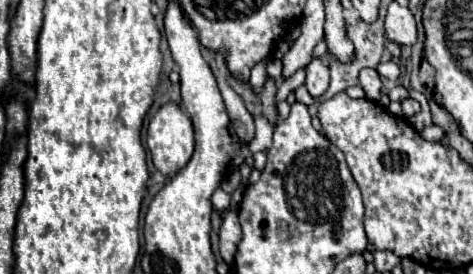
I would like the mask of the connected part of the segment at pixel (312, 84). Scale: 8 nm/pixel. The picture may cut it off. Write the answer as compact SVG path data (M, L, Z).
M312 59L306 67L306 89L308 93L318 99L320 95L326 93L330 81L330 71L326 65L322 65L320 59Z

